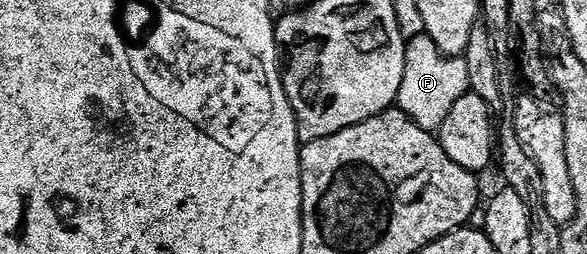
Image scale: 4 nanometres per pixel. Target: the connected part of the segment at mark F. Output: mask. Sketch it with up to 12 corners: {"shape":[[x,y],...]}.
{"shape":[[407,41],[397,109],[438,132],[471,91],[465,57]]}

